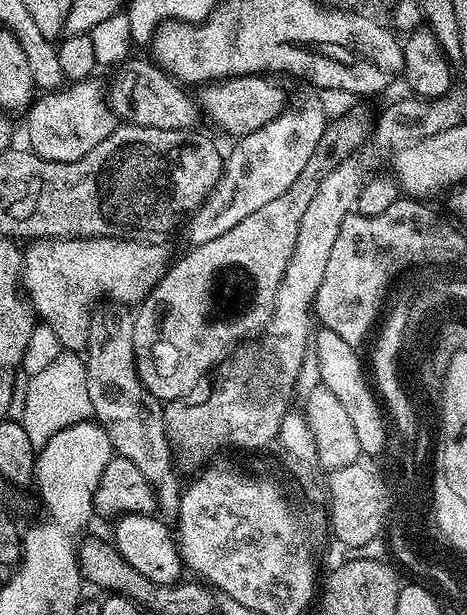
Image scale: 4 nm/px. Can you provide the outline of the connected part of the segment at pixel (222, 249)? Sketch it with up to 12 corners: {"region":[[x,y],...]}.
{"region":[[326,122],[287,193],[194,244],[133,315],[144,387],[184,400],[265,330],[323,177],[370,139]]}

